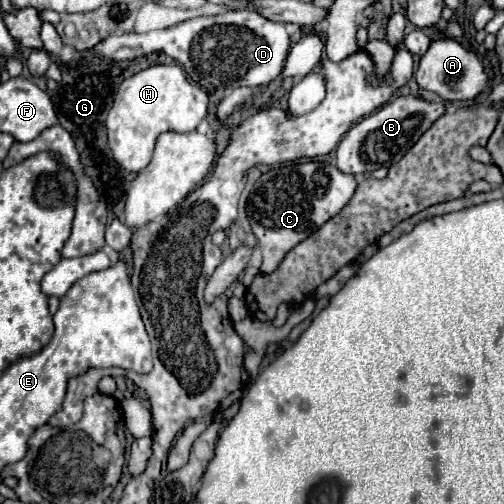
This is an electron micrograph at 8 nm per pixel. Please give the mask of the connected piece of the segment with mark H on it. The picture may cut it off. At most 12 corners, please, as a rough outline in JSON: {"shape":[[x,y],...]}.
{"shape":[[180,65],[122,81],[108,146],[142,171],[164,131],[194,131],[208,95]]}

